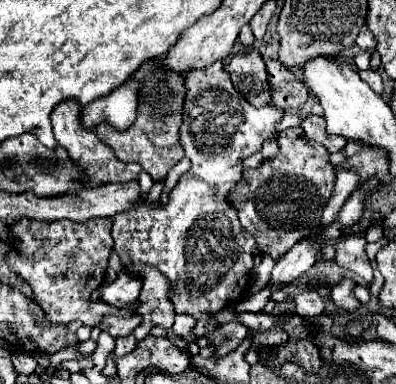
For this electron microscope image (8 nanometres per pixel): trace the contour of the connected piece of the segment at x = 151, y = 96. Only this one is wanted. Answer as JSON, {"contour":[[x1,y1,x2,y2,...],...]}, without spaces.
{"contour":[[161,58,147,60,139,70,131,74,131,78,139,84,139,108,135,124,127,128,127,132,119,132,117,128,111,128,111,124,103,122,95,128,95,132,115,150,115,156,121,162,137,162,145,172,151,174,153,180,163,180,167,172,183,158,179,128,183,124,183,100,187,96,185,80,183,74,161,68]]}

